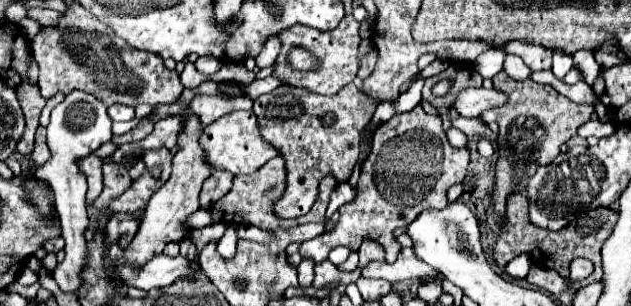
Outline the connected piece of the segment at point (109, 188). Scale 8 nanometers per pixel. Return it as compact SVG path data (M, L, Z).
M106 163L104 165L104 191L102 195L96 199L94 207L96 209L104 209L104 203L112 197L118 197L126 187L130 187L132 179L126 171L116 169L116 163Z

